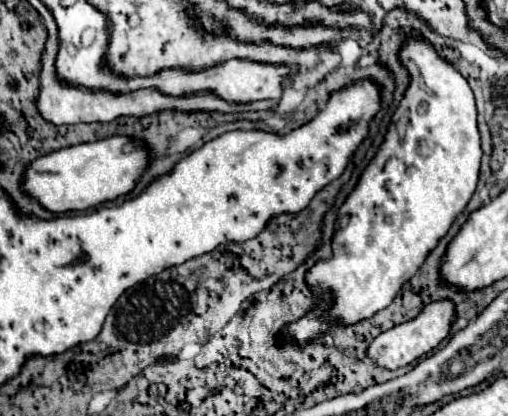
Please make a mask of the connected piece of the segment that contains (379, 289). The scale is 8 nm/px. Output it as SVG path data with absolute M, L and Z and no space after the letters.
M420 32L410 34L406 46L400 50L400 60L410 70L412 82L396 114L392 116L388 134L378 154L368 164L354 192L346 198L338 212L340 220L332 242L334 256L330 260L316 262L316 266L308 272L308 284L316 298L316 308L282 330L282 334L294 336L300 344L306 344L316 336L328 344L324 328L328 328L330 316L342 318L344 324L354 324L386 308L396 298L398 290L418 272L426 256L436 248L438 240L450 230L452 222L464 212L476 190L482 150L476 126L474 94L466 78L452 64L440 58L430 42L420 36Z

